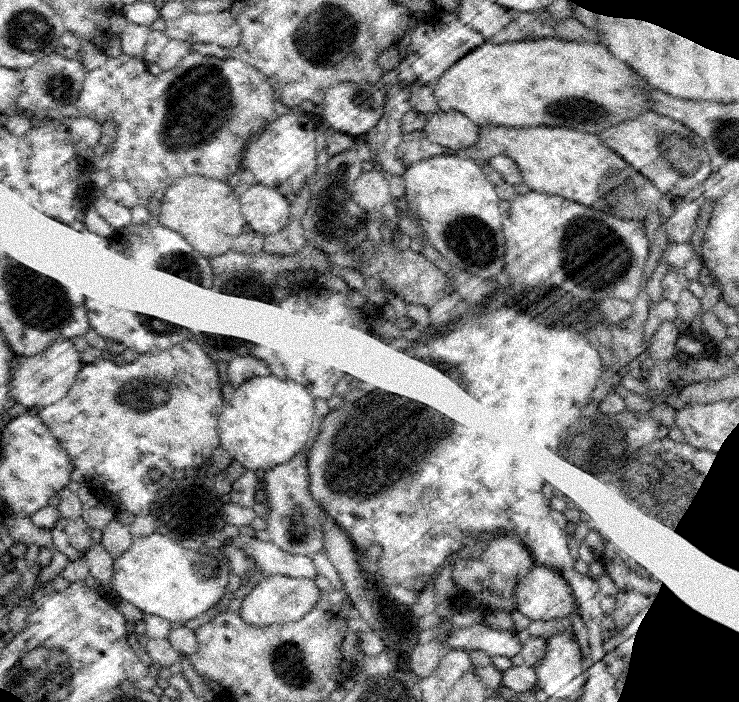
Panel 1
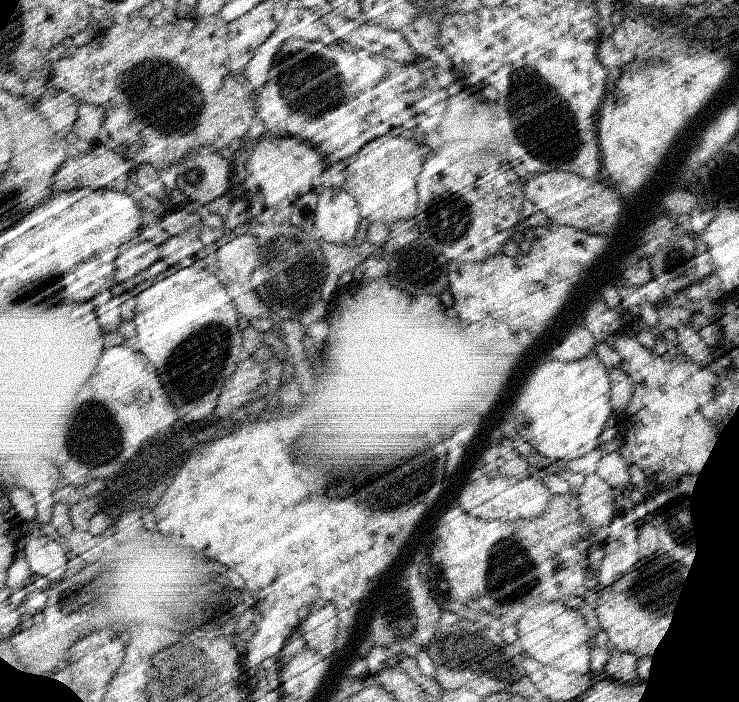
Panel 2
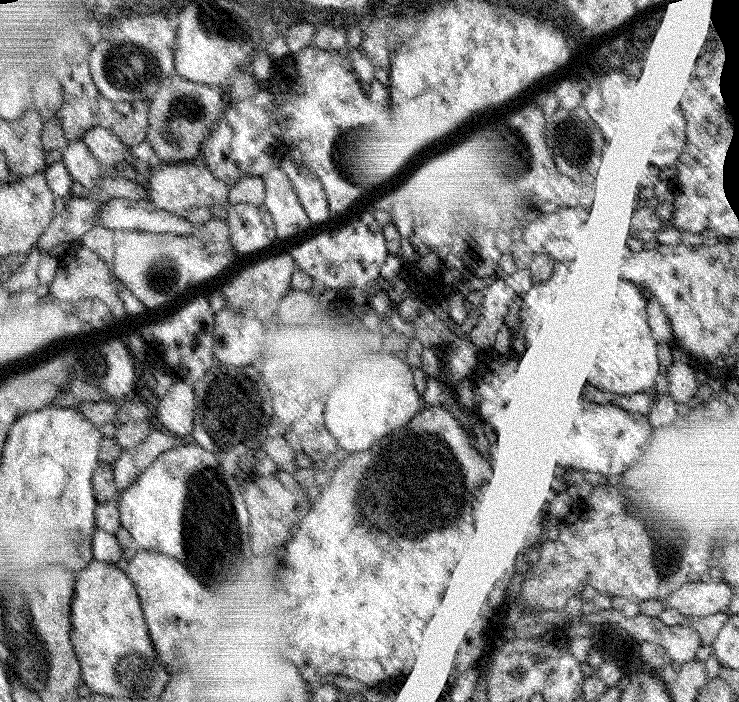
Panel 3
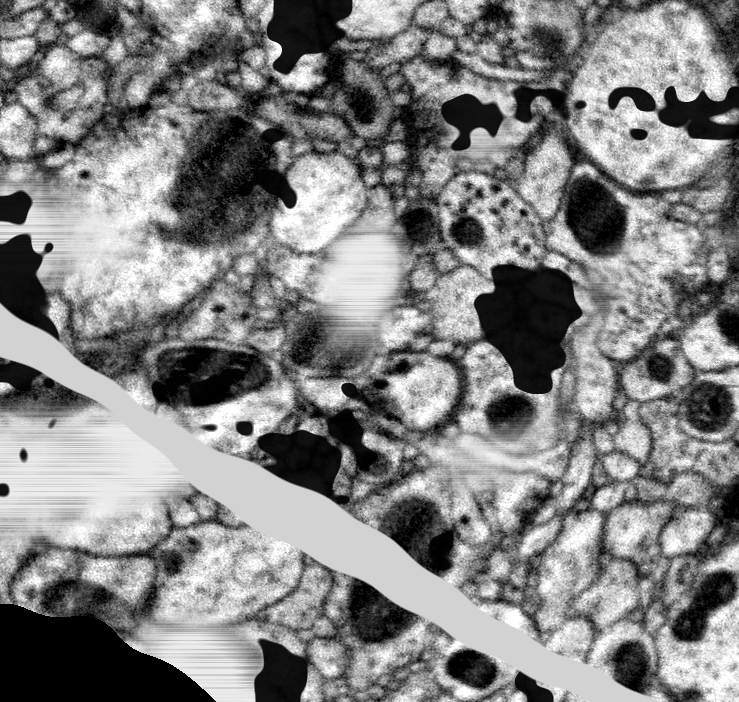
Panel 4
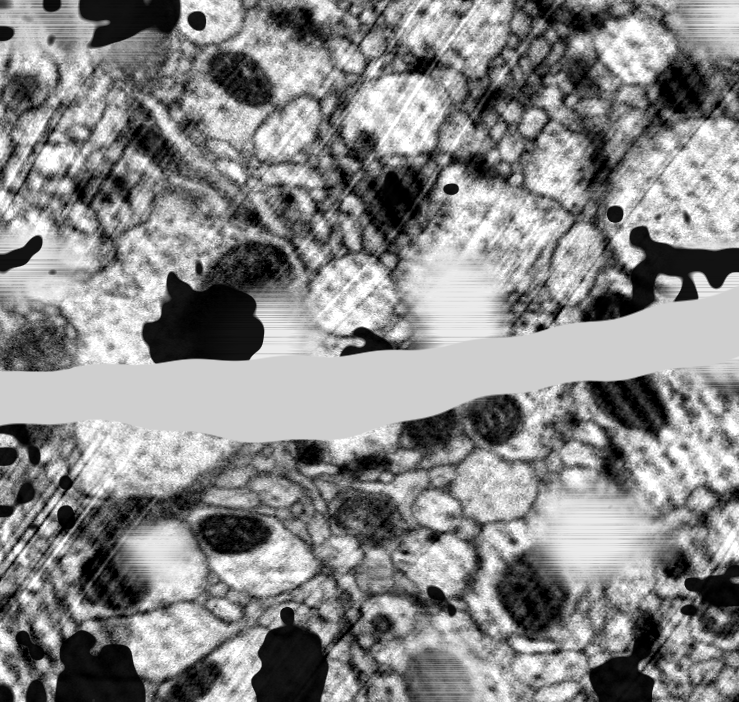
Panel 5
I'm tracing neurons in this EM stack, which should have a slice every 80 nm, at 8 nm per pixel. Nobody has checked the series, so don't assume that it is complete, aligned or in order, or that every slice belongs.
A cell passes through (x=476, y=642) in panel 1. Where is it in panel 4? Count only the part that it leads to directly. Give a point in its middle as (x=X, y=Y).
(x=13, y=54)

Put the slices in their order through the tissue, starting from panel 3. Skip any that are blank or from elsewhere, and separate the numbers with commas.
3, 4, 2, 5, 1

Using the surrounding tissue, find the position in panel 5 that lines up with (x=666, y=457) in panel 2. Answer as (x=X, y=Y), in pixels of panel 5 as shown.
(x=417, y=9)

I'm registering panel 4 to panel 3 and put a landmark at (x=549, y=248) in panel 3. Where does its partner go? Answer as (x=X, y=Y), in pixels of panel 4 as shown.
(x=457, y=3)

